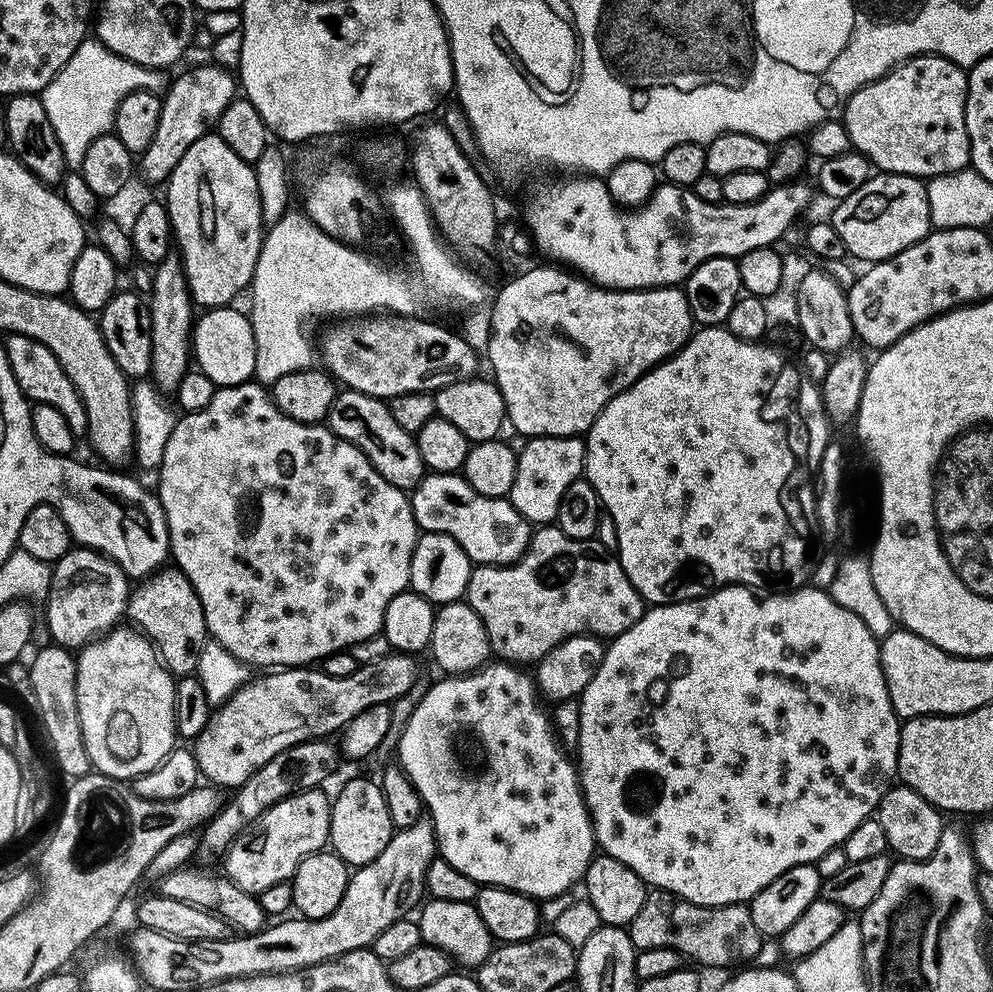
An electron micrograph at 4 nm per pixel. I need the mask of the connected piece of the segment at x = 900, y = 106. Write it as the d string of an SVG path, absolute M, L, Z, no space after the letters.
M913 56L882 78L861 88L842 109L842 123L852 148L868 157L881 173L893 172L903 176L931 178L960 172L969 167L970 138L966 134L966 94L968 72L950 62L945 56Z

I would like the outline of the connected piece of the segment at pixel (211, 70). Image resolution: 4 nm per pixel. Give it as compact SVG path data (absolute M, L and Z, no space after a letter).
M219 63L200 64L189 72L184 72L176 81L167 85L160 102L160 121L154 134L154 142L139 157L138 172L152 184L163 185L168 176L182 162L182 154L190 150L198 138L208 131L208 124L215 125L220 119L222 110L237 97L238 82L235 75Z

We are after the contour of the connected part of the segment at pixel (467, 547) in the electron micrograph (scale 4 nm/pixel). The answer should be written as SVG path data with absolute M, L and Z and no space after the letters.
M429 471L420 485L411 489L410 499L417 529L454 538L473 565L512 564L532 541L533 525L514 510L511 500L478 494L463 475L455 472Z

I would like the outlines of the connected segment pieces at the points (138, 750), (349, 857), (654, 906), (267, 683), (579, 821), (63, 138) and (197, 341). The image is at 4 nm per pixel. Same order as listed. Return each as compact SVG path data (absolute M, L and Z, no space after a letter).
M116 626L79 649L76 656L76 697L82 738L92 768L112 779L131 782L157 768L177 747L176 680L164 667L152 641L135 627Z
M360 776L357 780L348 780L341 786L340 793L332 800L328 835L331 851L343 858L353 869L357 869L374 862L374 858L378 858L378 854L386 850L393 831L384 790L375 779L367 780Z
M649 891L642 910L626 926L637 950L641 948L673 948L681 957L697 960L708 968L732 968L748 966L760 956L760 948L766 943L760 935L754 918L750 918L747 903L727 904L711 908L698 906L670 892Z
M393 651L374 661L361 663L346 678L334 678L316 666L272 670L248 683L209 715L208 725L194 741L195 767L205 781L235 790L245 784L274 754L307 740L339 733L362 710L392 704L411 693L416 684L416 664L411 655Z
M489 662L483 668L468 672L464 676L448 676L440 678L436 685L423 697L416 701L416 708L410 714L404 728L399 729L400 741L396 744L398 766L410 778L416 787L426 809L427 819L432 821L432 829L436 835L436 846L439 859L450 862L454 870L462 870L466 878L470 878L477 886L492 884L495 888L509 888L518 894L526 894L537 902L552 900L563 892L583 881L586 870L590 866L592 857L597 855L598 845L596 835L592 829L592 819L584 801L584 791L580 788L580 774L577 765L564 753L562 745L556 741L556 732L548 721L546 713L540 709L541 697L538 695L536 681L524 672L523 667L512 662Z
M89 38L74 50L74 58L66 62L66 66L44 88L42 99L46 115L54 126L58 142L62 146L67 167L78 170L82 166L82 158L86 158L86 150L90 150L90 142L94 138L109 135L116 123L116 111L131 92L159 93L165 87L161 73L154 68L143 68L118 54L114 54L101 40Z
M225 306L209 309L193 325L192 356L195 365L218 388L245 384L256 373L257 348L252 322L247 313L242 314L235 308Z

